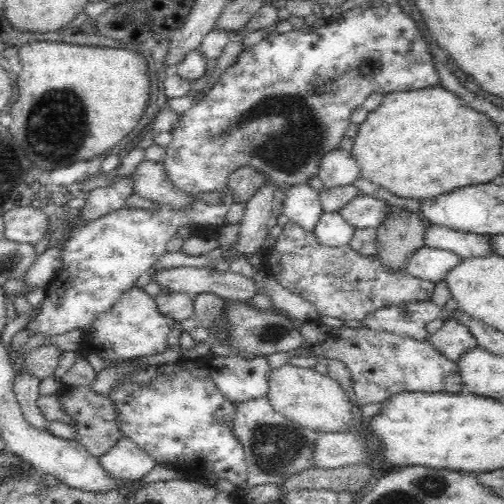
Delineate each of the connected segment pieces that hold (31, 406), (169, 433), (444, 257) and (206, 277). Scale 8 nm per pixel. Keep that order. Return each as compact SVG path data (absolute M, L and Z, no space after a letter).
M15 374L13 377L13 389L26 422L41 432L50 432L47 428L50 420L37 407L37 400L41 395L39 391L40 384L41 382L34 376L29 376L29 374L24 374L24 376Z
M186 360L186 362L176 362L174 364L162 364L147 366L145 370L140 370L130 375L127 375L124 379L119 381L119 384L112 388L108 392L108 397L112 401L112 407L116 411L116 425L121 431L121 438L128 439L130 442L134 442L134 445L138 446L138 449L144 450L152 459L159 463L175 463L176 461L182 462L185 460L187 466L191 466L192 470L198 470L198 472L207 472L211 477L211 481L222 478L222 480L228 480L235 488L242 488L245 482L248 480L248 469L245 451L240 445L240 442L234 437L232 418L234 418L234 405L232 401L226 399L226 397L218 390L218 387L213 385L213 380L209 376L209 372L206 372L204 368L200 368L196 362Z
M426 245L416 248L406 260L406 272L428 282L440 282L450 268L462 260L456 253L430 248Z
M190 266L152 270L150 282L159 284L162 289L169 289L170 293L191 295L214 293L232 303L248 302L260 292L260 288L252 279L233 271L220 272L210 268L201 269Z

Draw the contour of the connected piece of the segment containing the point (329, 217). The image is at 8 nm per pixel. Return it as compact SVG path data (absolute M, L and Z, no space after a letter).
M320 212L320 218L312 230L316 242L328 247L348 245L355 228L344 221L337 212Z

